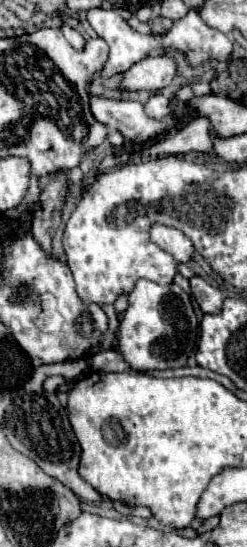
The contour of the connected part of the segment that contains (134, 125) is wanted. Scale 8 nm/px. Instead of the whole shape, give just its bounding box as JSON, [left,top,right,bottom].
[91,97,183,143]

